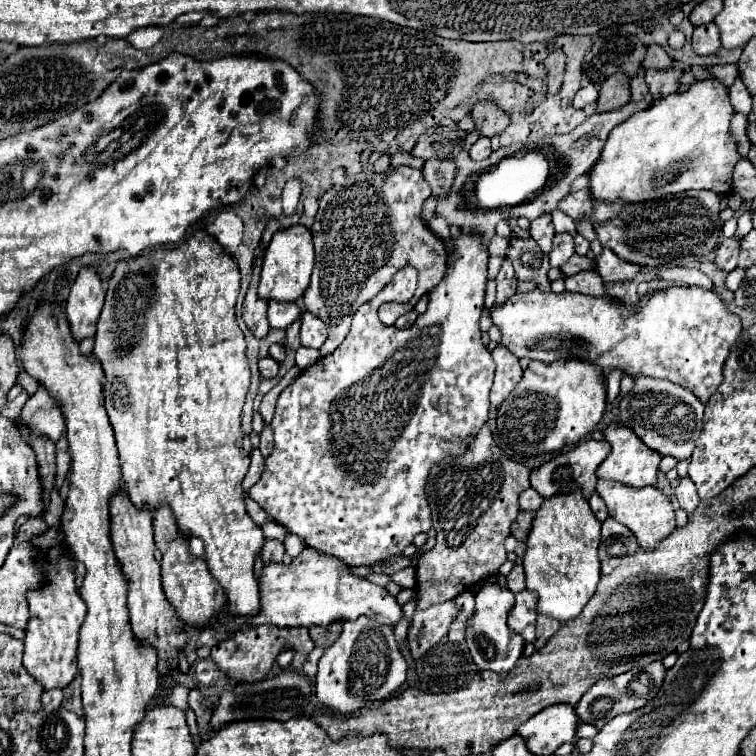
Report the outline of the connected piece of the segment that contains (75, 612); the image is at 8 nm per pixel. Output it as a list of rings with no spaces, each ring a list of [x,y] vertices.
[[[70,558],[62,560],[58,566],[48,566],[48,580],[40,590],[28,592],[30,620],[24,638],[24,668],[28,674],[44,686],[44,690],[66,688],[78,674],[76,650],[78,650],[78,630],[86,616],[86,604],[78,596],[74,586],[74,574]]]

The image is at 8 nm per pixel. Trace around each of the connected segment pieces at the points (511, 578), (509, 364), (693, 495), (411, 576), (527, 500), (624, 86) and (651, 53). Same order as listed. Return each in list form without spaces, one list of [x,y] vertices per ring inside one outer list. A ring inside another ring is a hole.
[[[514,564],[512,572],[506,578],[508,578],[508,590],[512,590],[514,594],[526,590],[526,576],[524,576],[524,566],[522,564]]]
[[[498,344],[492,350],[492,358],[496,362],[496,376],[494,376],[494,386],[490,390],[490,404],[498,408],[520,382],[522,368],[518,364],[518,358],[512,352],[508,352],[508,348],[504,348],[502,344]]]
[[[688,476],[680,480],[680,484],[678,484],[678,488],[676,488],[674,494],[676,494],[676,500],[678,500],[680,508],[684,508],[688,514],[692,514],[696,510],[696,506],[700,504],[696,486],[692,484],[692,480]]]
[[[406,568],[402,572],[396,572],[394,576],[390,576],[392,582],[396,582],[400,588],[414,588],[416,586],[416,574],[414,574],[414,568]]]
[[[528,488],[520,494],[520,508],[522,510],[534,510],[536,512],[542,502],[544,502],[544,498],[534,488]]]
[[[616,72],[614,76],[606,78],[604,84],[600,86],[596,112],[616,110],[628,102],[630,102],[630,78],[622,72]]]
[[[652,44],[652,46],[648,46],[648,54],[646,54],[646,58],[644,58],[644,62],[642,62],[642,66],[648,70],[648,68],[658,68],[658,70],[664,70],[664,68],[670,68],[670,66],[674,66],[676,62],[664,52],[664,48],[660,48],[660,46],[656,46],[656,44]]]

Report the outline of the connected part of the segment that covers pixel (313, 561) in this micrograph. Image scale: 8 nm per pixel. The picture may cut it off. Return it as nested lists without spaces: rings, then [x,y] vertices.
[[[304,548],[290,566],[286,564],[266,564],[260,578],[260,602],[262,610],[254,618],[234,618],[214,620],[214,628],[234,632],[244,624],[274,624],[280,628],[292,626],[320,626],[328,628],[334,622],[356,620],[358,616],[368,616],[368,620],[378,624],[398,624],[404,618],[402,606],[394,596],[388,594],[386,588],[372,584],[366,578],[354,576],[352,570],[336,556],[324,556],[312,548]]]

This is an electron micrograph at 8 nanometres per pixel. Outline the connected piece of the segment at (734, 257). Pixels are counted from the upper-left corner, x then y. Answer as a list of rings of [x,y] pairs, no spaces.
[[[726,238],[720,246],[718,246],[718,252],[716,252],[716,264],[718,268],[722,270],[734,270],[738,266],[738,254],[740,254],[740,244],[742,244],[742,238]]]

